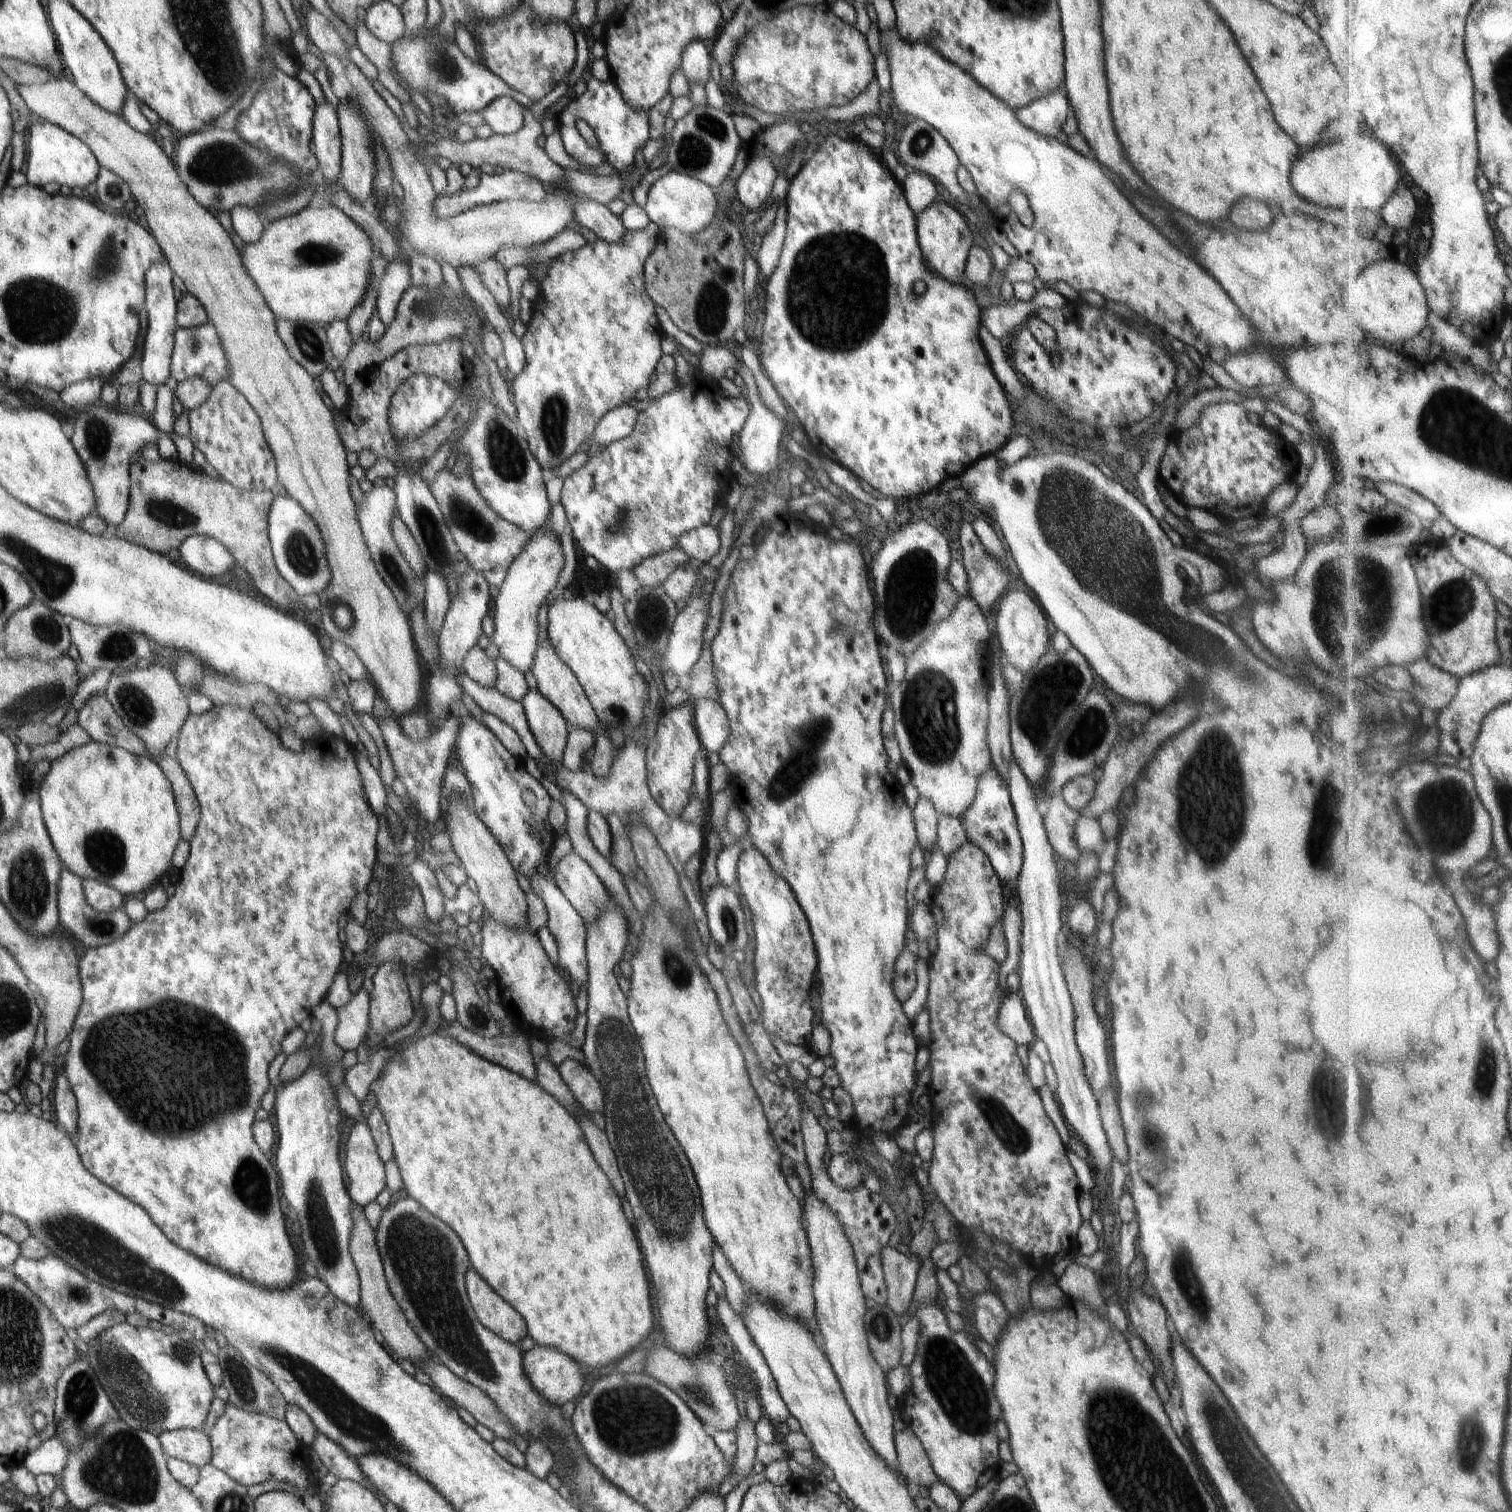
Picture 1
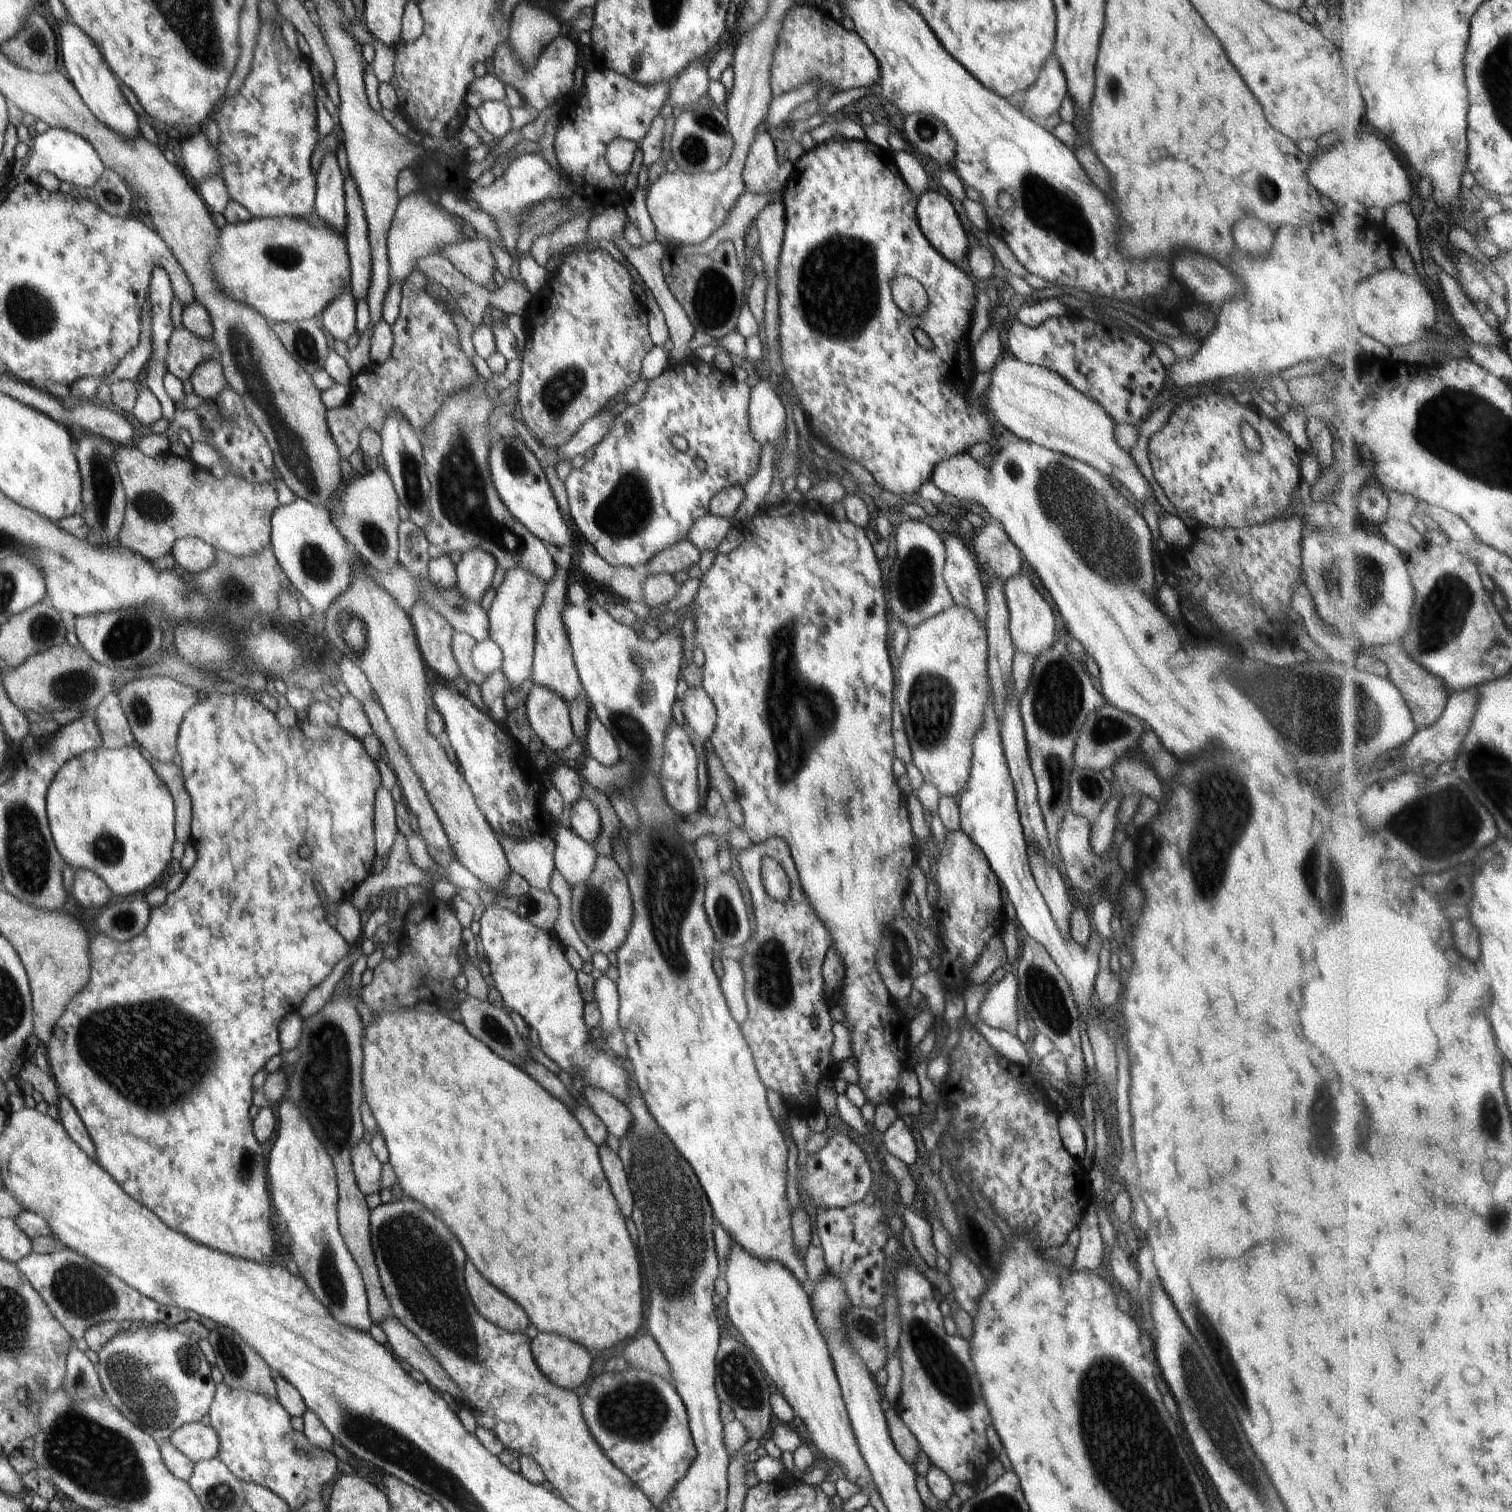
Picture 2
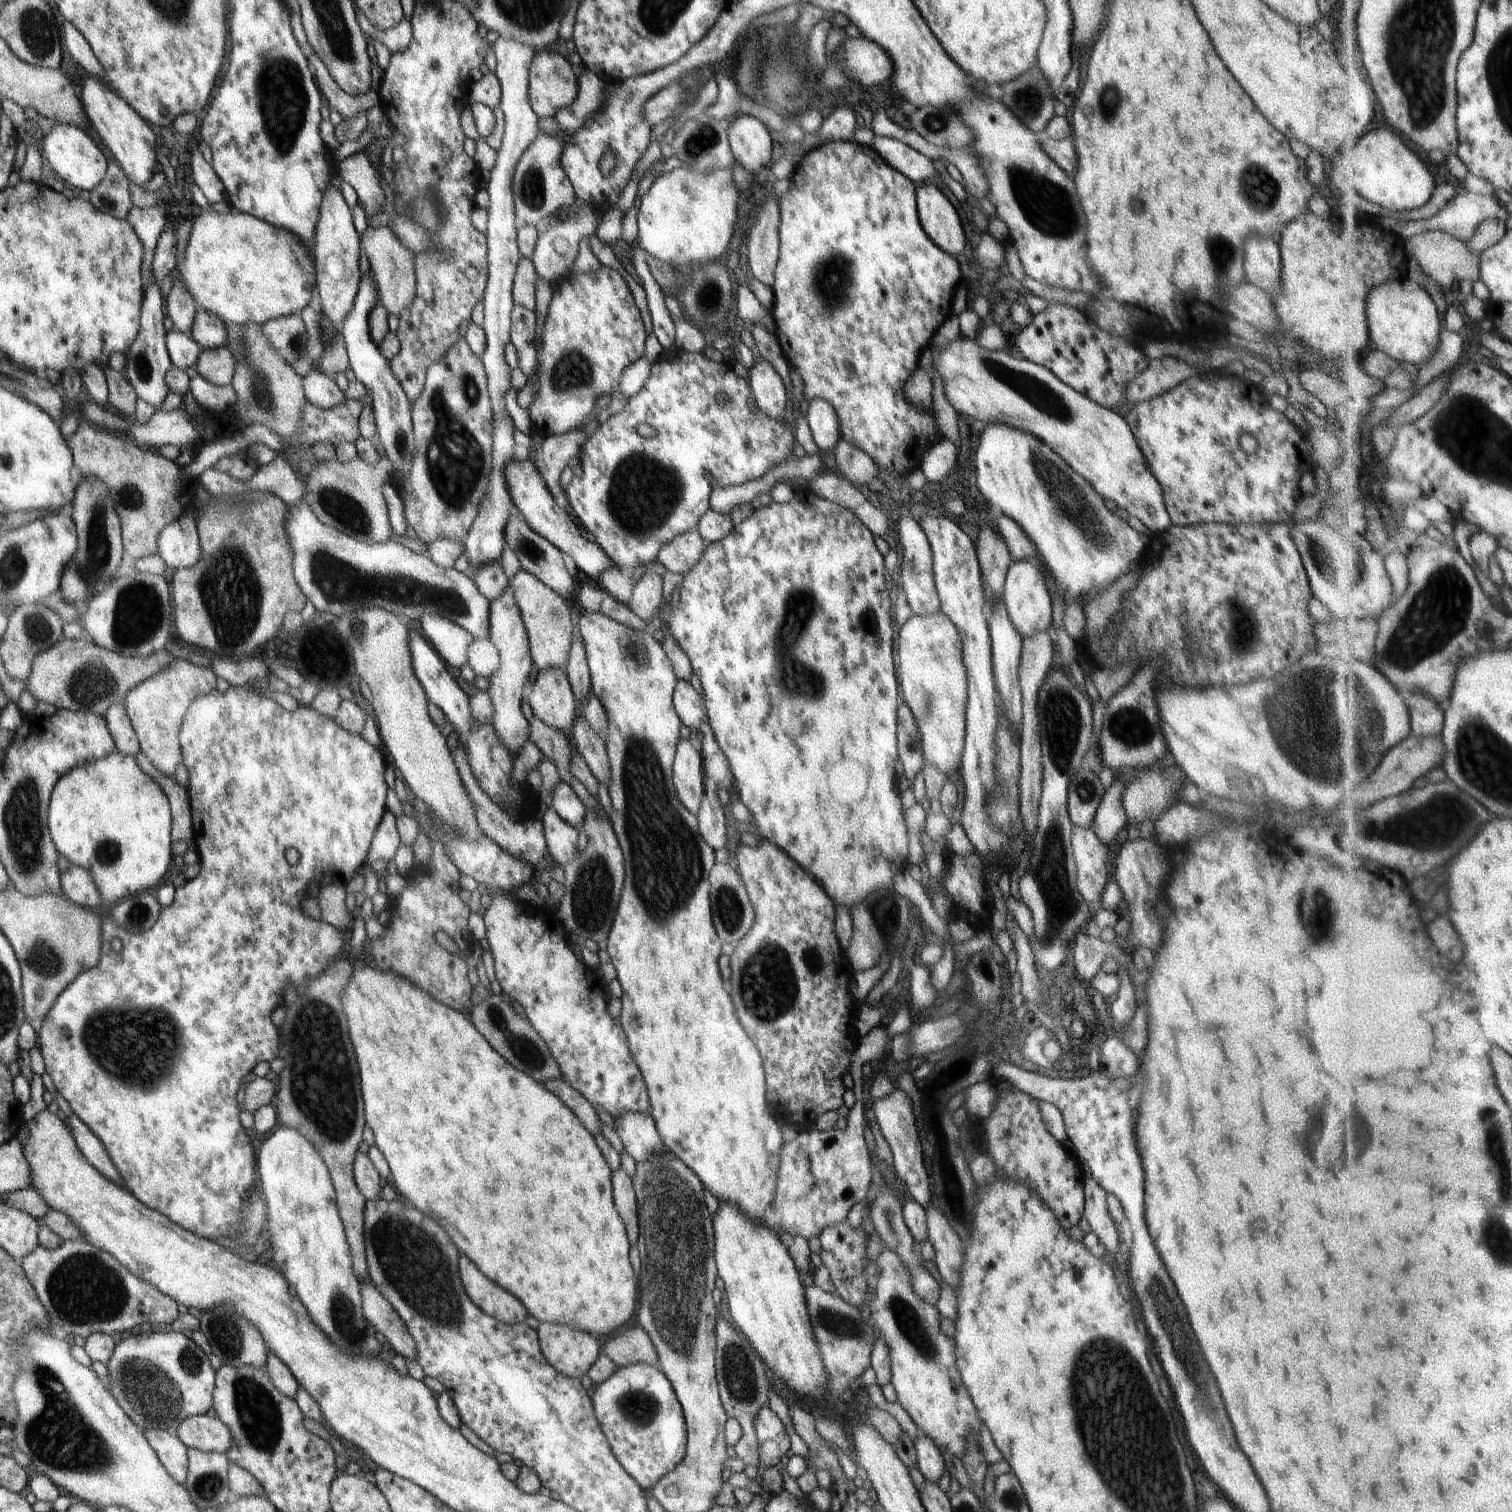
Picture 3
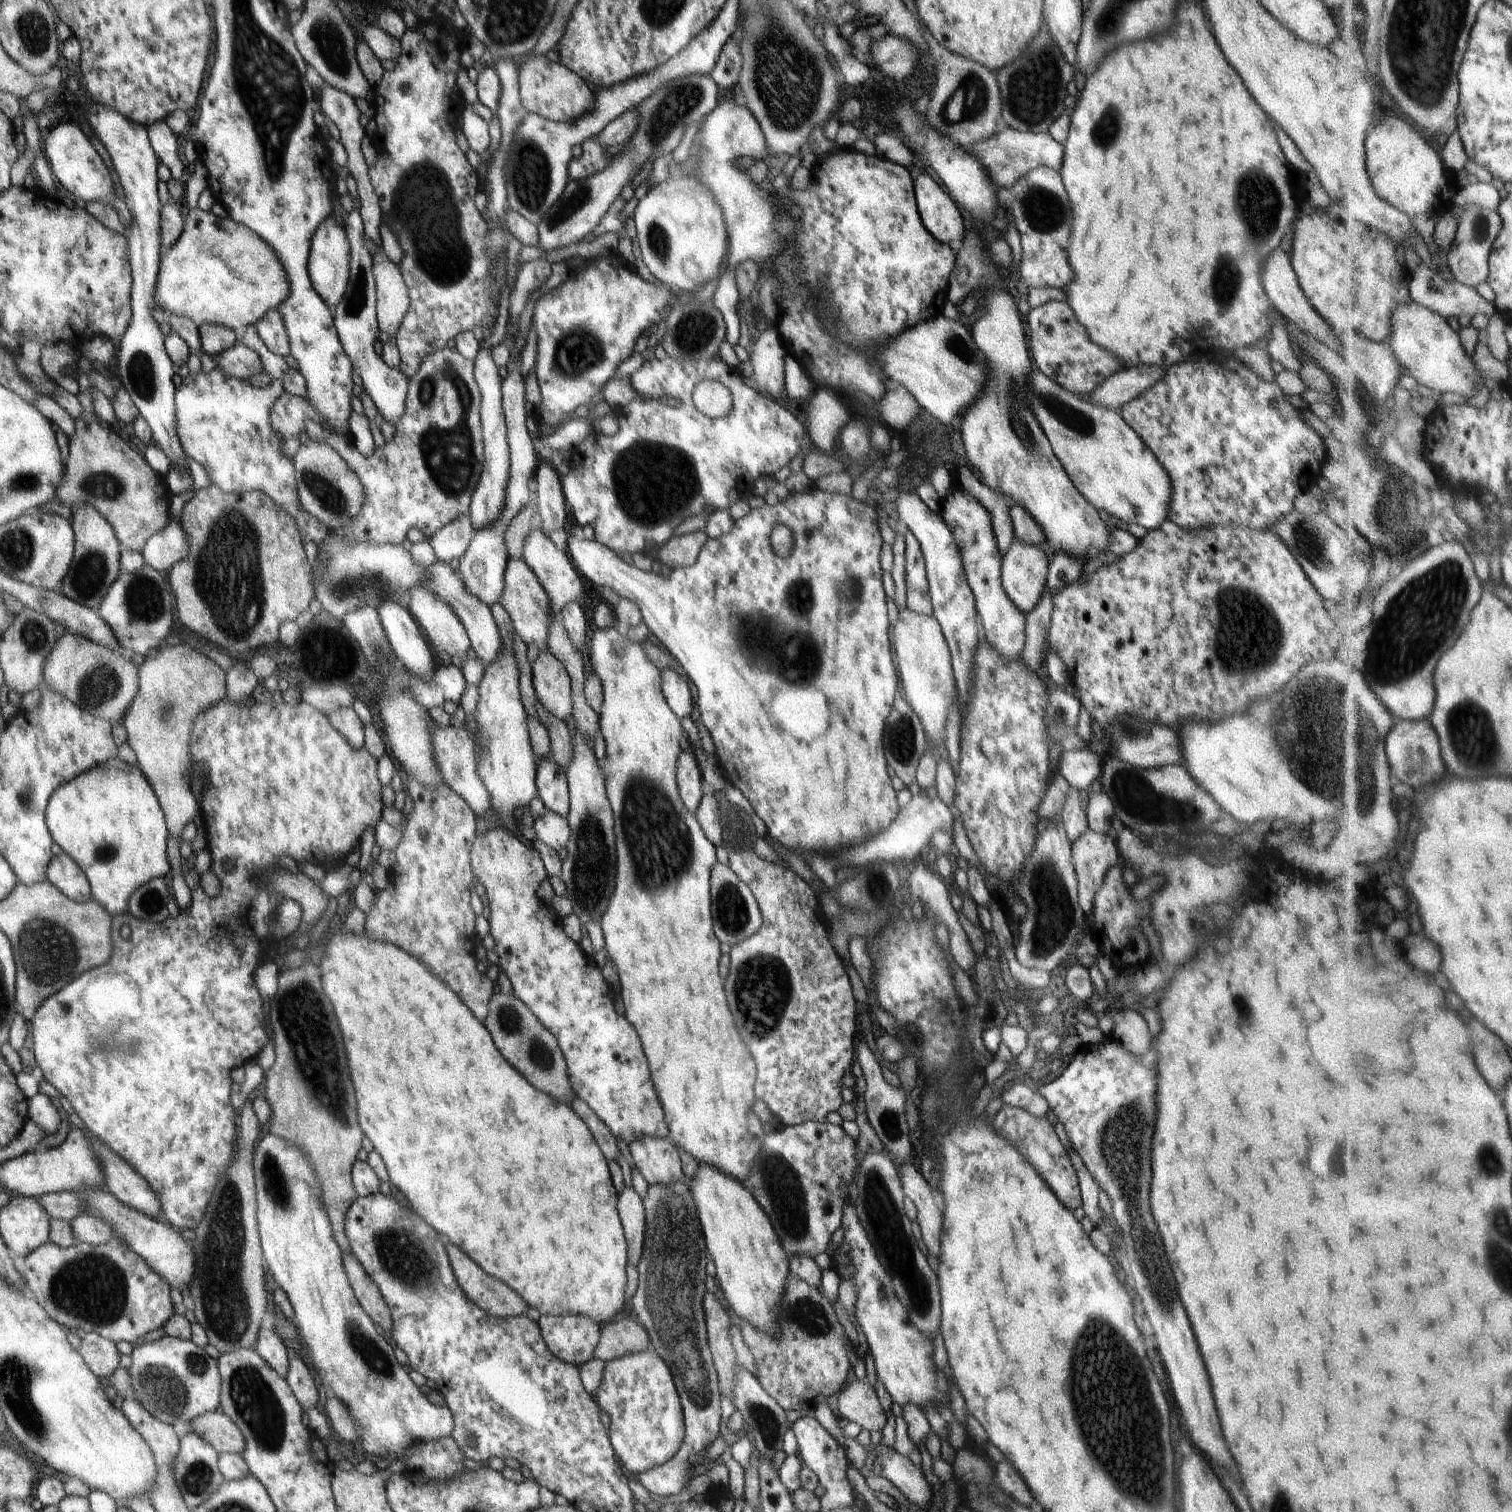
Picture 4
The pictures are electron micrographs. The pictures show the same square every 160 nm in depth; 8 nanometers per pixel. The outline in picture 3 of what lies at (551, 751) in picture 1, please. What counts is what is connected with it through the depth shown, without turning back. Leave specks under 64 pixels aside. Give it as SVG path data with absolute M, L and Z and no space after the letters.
M546 669L538 673L534 685L528 686L525 706L546 726L568 735L579 705L564 670Z

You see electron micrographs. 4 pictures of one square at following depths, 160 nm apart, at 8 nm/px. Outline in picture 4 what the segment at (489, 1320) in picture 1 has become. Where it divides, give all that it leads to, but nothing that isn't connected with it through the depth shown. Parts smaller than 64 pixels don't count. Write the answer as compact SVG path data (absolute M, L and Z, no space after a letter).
M446 1244L446 1250L460 1288L485 1313L495 1317L517 1317L525 1314L528 1306L517 1292L497 1278L488 1276L460 1248Z

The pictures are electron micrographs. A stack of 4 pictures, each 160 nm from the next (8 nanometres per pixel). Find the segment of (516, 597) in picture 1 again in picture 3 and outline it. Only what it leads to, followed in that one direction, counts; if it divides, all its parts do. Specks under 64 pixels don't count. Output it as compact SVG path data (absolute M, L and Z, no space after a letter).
M509 584L496 600L489 601L489 613L489 639L498 649L500 661L499 669L489 678L490 687L487 690L494 705L494 716L490 719L490 724L502 744L509 748L515 758L520 748L529 740L529 723L523 712L526 707L528 676L533 665L529 636L516 604L513 588Z

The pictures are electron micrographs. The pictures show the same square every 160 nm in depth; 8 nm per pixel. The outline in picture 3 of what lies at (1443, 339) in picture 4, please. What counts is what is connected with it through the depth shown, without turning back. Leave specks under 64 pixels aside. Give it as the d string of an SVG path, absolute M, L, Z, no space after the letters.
M1412 278L1394 279L1374 287L1368 299L1368 312L1369 331L1374 348L1386 352L1406 367L1419 368L1437 349L1443 329L1438 304Z

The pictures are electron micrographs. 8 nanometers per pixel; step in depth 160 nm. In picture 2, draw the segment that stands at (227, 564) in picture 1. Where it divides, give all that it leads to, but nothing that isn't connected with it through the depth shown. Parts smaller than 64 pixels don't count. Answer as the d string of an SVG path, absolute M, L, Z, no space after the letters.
M184 537L176 540L171 550L175 561L188 572L204 572L217 559L215 549L202 539Z

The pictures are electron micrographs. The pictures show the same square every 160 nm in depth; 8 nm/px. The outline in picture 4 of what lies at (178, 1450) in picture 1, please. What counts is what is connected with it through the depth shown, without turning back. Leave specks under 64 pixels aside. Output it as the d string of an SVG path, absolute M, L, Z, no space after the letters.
M222 1412L204 1413L190 1421L190 1433L208 1441L218 1454L240 1455L245 1449L245 1440L240 1429Z

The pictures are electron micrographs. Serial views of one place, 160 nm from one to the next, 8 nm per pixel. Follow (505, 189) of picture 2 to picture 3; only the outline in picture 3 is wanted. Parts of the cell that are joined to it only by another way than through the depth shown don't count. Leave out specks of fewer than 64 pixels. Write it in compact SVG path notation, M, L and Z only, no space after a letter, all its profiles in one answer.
M538 133L536 140L524 151L516 163L513 177L513 203L517 230L525 226L540 226L546 217L554 215L560 207L572 207L578 203L573 184L561 165L564 140Z

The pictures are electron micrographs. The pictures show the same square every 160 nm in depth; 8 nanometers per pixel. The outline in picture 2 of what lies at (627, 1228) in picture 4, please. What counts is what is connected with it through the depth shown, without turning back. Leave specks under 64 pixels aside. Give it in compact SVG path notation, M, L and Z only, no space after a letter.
M606 1144L598 1147L604 1174L612 1186L622 1214L628 1218L633 1213L633 1194L620 1157Z

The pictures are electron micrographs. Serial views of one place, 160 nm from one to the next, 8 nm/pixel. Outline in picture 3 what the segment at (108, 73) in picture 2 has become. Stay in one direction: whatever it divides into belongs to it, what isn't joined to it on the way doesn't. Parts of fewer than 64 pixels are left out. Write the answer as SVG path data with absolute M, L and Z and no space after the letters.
M94 75L82 77L82 106L87 119L94 132L98 133L100 140L110 149L112 156L126 173L130 182L144 188L154 176L153 168L157 163L155 148L159 141L148 123L108 84L102 83Z

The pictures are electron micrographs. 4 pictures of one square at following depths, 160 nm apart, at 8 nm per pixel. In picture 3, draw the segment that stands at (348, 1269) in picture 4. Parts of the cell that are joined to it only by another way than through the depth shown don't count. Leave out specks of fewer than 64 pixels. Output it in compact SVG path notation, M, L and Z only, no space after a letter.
M362 1282L360 1288L366 1320L380 1334L384 1334L395 1354L408 1360L417 1360L416 1343L398 1313L372 1282Z

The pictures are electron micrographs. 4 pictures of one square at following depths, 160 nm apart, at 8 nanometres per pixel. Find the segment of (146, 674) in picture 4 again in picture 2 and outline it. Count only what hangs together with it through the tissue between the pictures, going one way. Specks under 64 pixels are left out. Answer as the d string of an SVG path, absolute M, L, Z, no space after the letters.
M167 676L136 677L116 692L128 719L136 745L145 748L156 760L169 763L177 754L177 738L184 715L198 700L198 693Z

